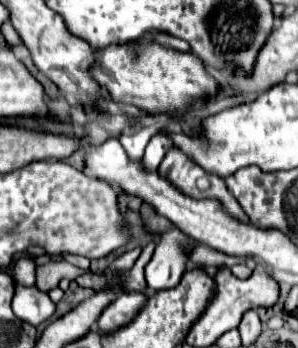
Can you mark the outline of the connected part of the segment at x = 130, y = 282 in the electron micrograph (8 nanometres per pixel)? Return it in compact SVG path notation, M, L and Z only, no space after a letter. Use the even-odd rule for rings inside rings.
M150 242L143 247L143 251L131 270L123 276L121 284L123 284L125 292L131 292L131 290L139 290L139 292L143 292L143 290L147 288L147 284L145 284L144 268L151 259L155 247L156 244L154 242Z

